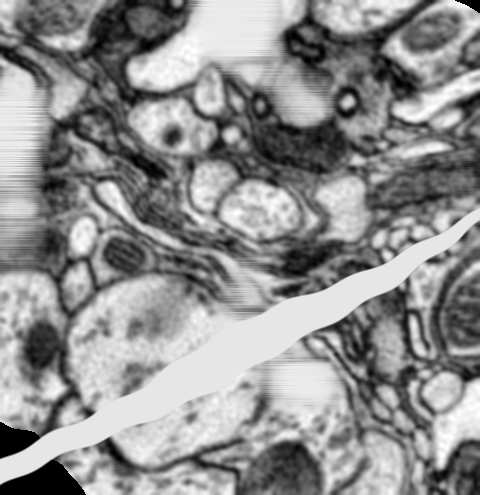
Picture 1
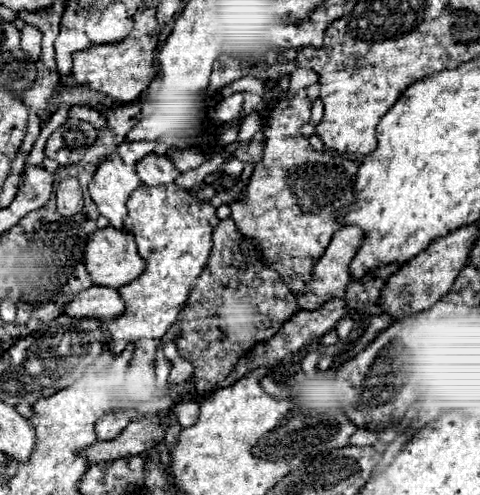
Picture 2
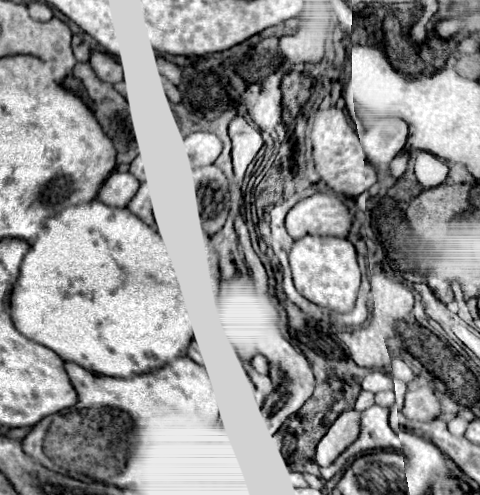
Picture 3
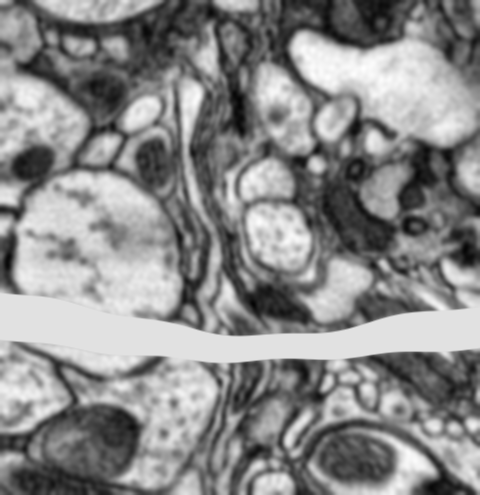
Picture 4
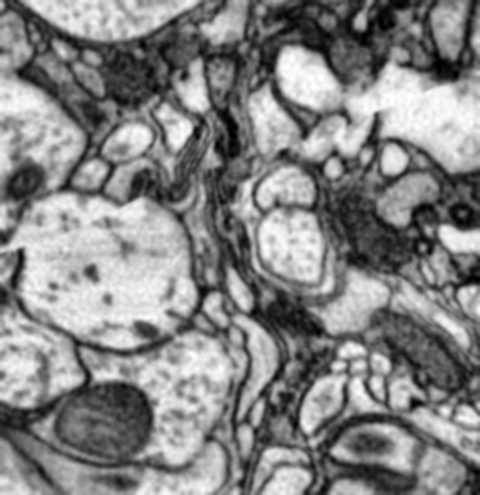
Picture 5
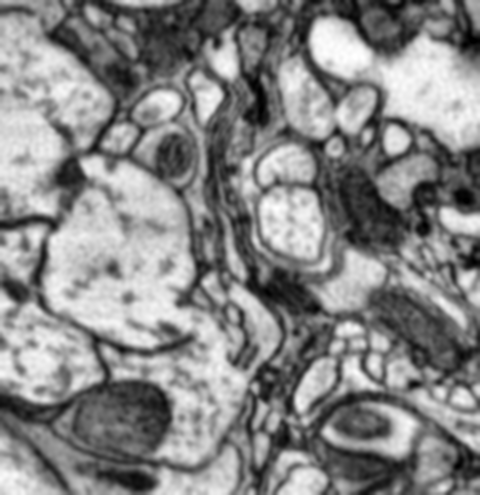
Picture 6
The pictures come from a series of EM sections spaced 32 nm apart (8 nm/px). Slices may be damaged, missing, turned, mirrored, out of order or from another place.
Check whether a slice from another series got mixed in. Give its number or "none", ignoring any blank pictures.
2

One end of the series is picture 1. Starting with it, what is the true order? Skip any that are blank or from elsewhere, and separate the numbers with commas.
1, 4, 3, 6, 5

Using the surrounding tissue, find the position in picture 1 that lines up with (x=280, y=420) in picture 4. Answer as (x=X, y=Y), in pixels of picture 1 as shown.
(x=398, y=341)

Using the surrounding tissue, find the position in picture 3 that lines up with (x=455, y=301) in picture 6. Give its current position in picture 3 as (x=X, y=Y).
(x=478, y=336)

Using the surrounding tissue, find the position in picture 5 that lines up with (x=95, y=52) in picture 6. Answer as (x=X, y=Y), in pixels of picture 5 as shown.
(x=62, y=89)

